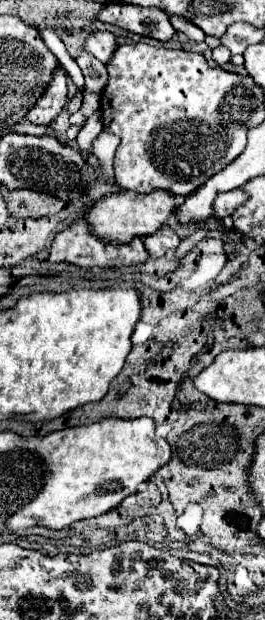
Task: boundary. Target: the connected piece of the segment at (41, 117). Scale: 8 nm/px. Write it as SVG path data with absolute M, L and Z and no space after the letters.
M58 66L58 76L54 76L54 80L50 80L50 88L46 88L42 100L38 100L38 104L34 104L34 108L30 108L30 112L26 114L26 120L46 126L64 110L66 100L68 100L66 72L62 66Z

